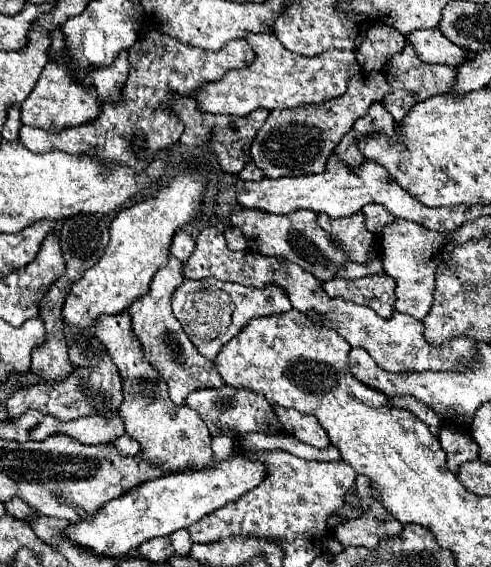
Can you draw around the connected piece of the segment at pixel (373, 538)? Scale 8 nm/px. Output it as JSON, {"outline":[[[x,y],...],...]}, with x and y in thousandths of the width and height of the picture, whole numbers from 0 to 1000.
{"outline":[[[727,838],[723,866],[739,884],[739,908],[723,919],[699,919],[699,926],[686,926],[678,933],[682,954],[690,954],[699,965],[760,968],[772,961],[772,954],[817,940],[821,926],[804,919],[804,912],[796,912],[780,898],[780,891],[772,891],[772,884],[764,884],[764,873],[747,841]]]}

